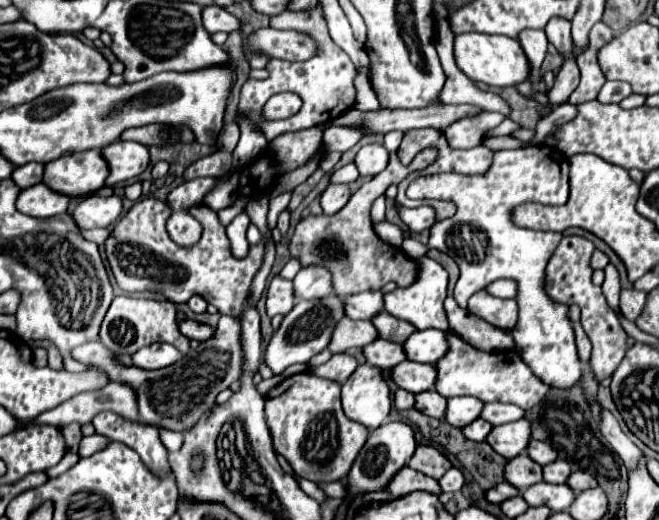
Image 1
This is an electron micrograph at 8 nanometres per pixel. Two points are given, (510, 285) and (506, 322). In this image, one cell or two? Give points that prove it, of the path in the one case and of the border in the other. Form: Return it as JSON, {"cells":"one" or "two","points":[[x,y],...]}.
{"cells":"two","points":[[485,289],[488,293],[490,293],[490,295],[493,295],[494,297],[504,299],[515,298]]}

